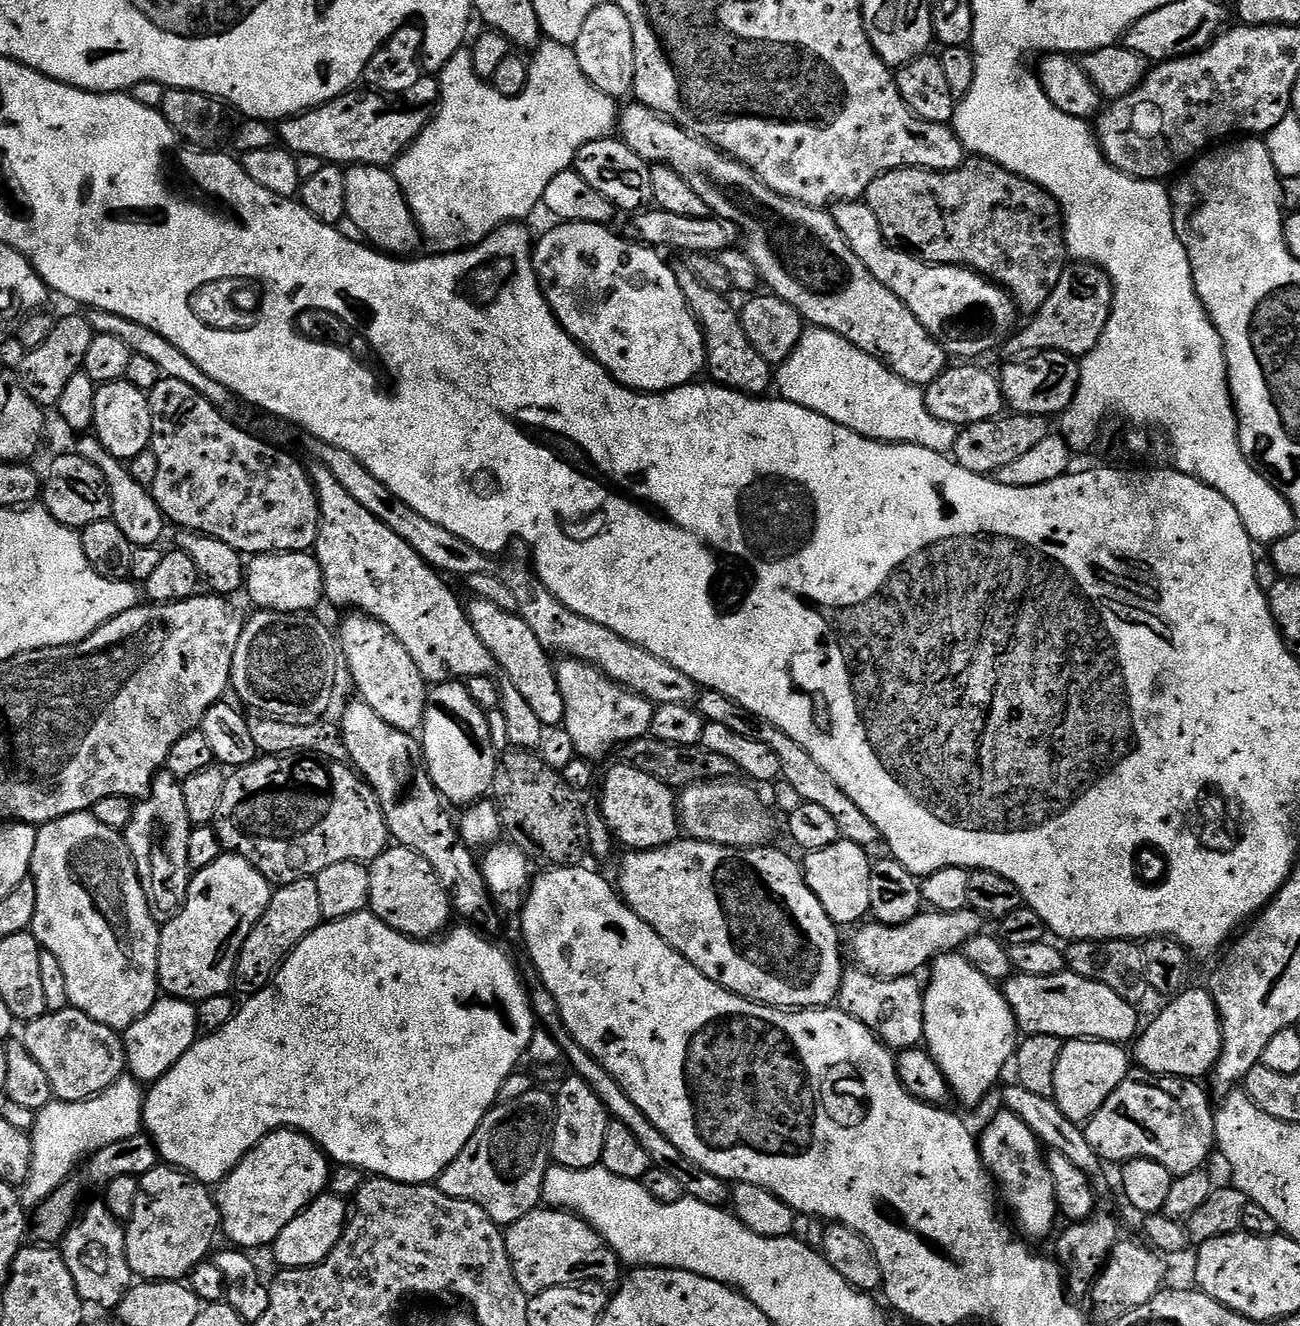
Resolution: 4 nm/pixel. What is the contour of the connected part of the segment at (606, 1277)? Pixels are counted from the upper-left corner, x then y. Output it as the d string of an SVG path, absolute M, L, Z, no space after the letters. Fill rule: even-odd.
M537 1206L530 1214L518 1218L518 1222L507 1225L504 1241L518 1286L530 1298L554 1286L581 1284L587 1280L612 1286L622 1276L616 1251L584 1219L563 1208Z

